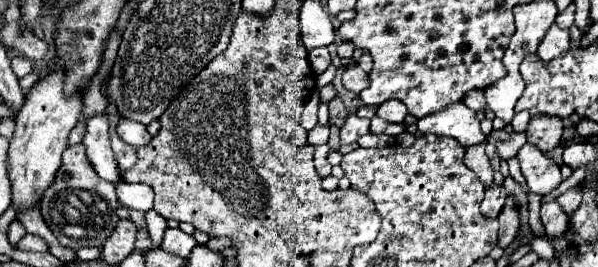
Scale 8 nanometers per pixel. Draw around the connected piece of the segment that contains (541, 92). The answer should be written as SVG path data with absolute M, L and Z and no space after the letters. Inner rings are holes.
M529 54L519 68L525 80L525 92L519 98L515 112L529 110L531 116L559 116L567 118L575 112L573 96L565 94L565 90L551 88L551 74L537 54Z

